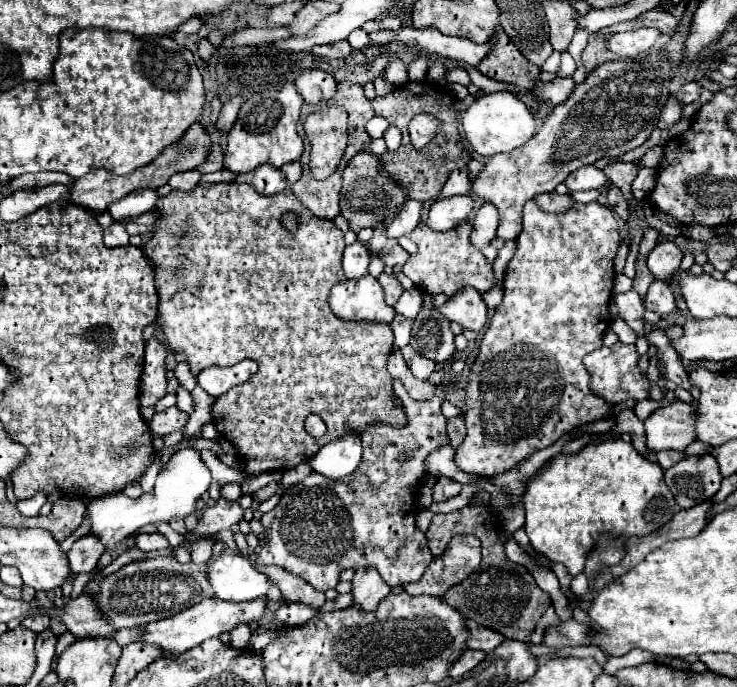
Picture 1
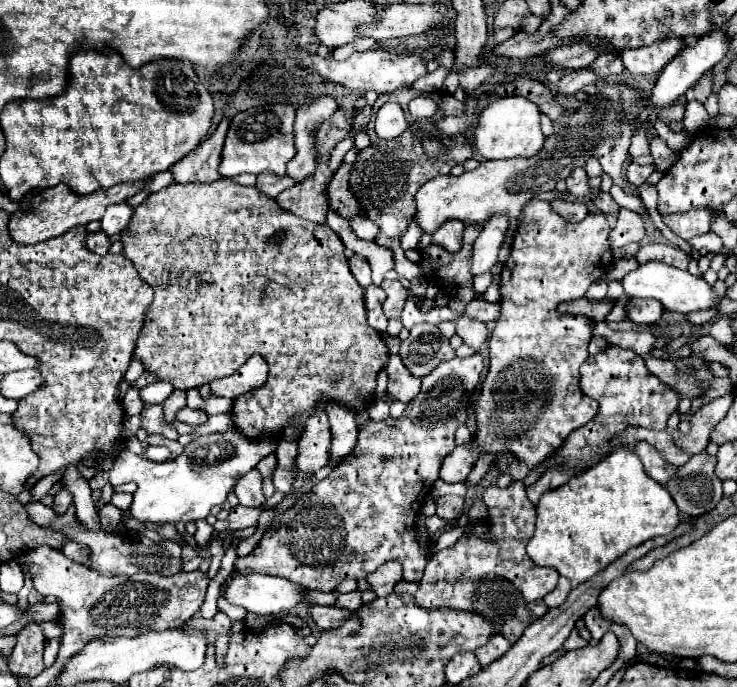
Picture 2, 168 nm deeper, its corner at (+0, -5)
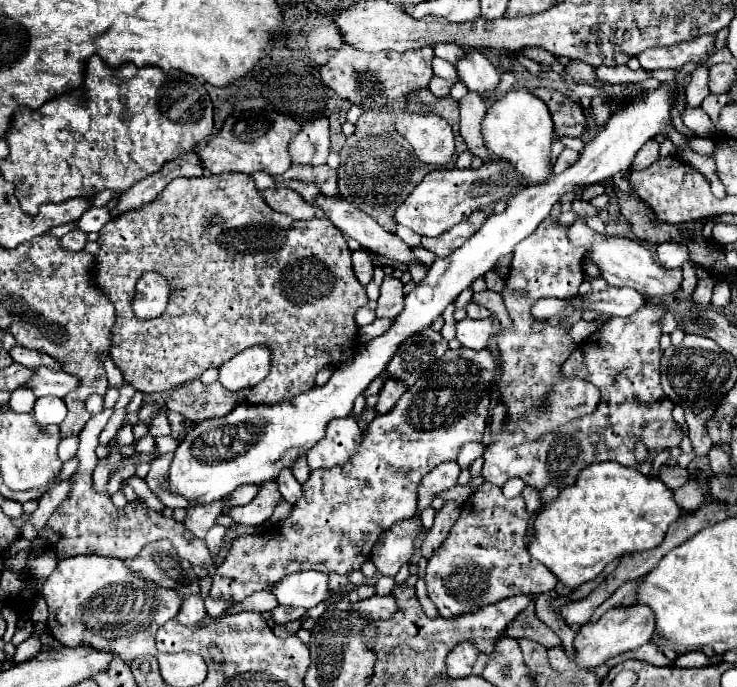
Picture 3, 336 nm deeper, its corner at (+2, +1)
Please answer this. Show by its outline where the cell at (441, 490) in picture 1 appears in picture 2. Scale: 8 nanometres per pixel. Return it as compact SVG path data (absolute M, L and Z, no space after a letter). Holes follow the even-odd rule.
M441 496L437 498L437 516L443 520L455 520L465 510L465 500L461 496Z

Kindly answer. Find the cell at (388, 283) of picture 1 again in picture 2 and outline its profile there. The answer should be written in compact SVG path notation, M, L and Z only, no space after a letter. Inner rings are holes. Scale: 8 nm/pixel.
M383 280L381 288L387 292L387 300L383 304L383 312L387 318L399 318L407 300L407 290L399 280Z

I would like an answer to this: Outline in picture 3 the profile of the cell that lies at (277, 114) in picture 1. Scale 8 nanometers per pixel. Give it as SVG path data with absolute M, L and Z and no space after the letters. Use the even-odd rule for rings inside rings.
M245 110L231 114L217 136L213 136L201 150L199 158L205 168L205 172L211 174L223 174L223 172L245 172L253 174L257 170L263 170L271 176L283 174L289 166L289 152L287 146L291 138L299 130L299 122L291 116L283 116L269 110Z

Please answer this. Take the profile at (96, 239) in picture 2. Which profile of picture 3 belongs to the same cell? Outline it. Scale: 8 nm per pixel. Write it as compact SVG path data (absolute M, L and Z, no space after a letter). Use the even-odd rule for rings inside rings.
M79 228L71 230L67 236L61 238L61 246L69 248L69 250L83 250L85 244L87 244L87 232L83 232Z

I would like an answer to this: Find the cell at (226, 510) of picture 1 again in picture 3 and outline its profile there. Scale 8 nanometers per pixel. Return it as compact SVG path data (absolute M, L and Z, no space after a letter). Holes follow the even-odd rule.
M265 482L265 484L261 484L261 492L249 504L233 506L229 510L229 516L241 524L251 524L251 526L263 524L273 514L279 498L281 498L281 494L277 490L277 482Z

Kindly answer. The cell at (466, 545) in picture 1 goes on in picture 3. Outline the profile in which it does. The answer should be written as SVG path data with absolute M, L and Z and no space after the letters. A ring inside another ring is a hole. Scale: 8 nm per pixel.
M489 482L477 488L425 570L427 594L443 618L473 612L509 596L537 596L555 588L557 576L545 564L529 558L525 548L529 522L531 512L527 512L521 496L505 498L501 488Z

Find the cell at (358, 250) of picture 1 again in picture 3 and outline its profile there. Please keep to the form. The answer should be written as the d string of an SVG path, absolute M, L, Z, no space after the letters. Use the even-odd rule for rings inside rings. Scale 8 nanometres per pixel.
M367 250L353 252L353 270L355 270L357 280L363 286L371 282L371 278L373 278L373 262L371 262L371 256L369 256Z

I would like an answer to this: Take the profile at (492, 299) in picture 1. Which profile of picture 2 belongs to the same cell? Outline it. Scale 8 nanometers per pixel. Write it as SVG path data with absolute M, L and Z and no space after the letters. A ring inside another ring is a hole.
M471 300L465 308L465 314L481 322L491 322L499 316L499 304L489 304L485 300Z

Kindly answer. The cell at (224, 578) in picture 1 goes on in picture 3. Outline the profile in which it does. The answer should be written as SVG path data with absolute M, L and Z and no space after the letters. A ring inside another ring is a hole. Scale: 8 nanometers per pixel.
M297 572L279 580L269 590L283 606L313 608L327 598L327 576L321 572Z

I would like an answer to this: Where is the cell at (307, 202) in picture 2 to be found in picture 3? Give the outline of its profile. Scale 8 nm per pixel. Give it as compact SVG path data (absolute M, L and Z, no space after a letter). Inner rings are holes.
M277 186L277 188L269 188L269 190L263 190L261 192L265 202L277 210L277 212L283 212L283 214L289 214L293 216L295 220L309 220L315 216L315 208L311 204L307 204L303 200L301 194L297 194L295 190L291 188L285 188L285 186Z

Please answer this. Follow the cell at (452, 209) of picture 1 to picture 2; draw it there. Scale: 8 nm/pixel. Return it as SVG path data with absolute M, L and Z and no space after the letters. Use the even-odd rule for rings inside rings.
M451 220L443 224L435 234L433 234L433 244L445 248L447 252L459 252L461 248L461 238L463 238L465 224L459 220Z

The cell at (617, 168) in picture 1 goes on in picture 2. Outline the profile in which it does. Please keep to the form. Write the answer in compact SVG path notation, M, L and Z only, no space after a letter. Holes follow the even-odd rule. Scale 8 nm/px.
M631 162L629 168L627 168L627 180L633 184L633 186L641 186L649 174L655 170L655 166L641 166L641 164L635 164Z

